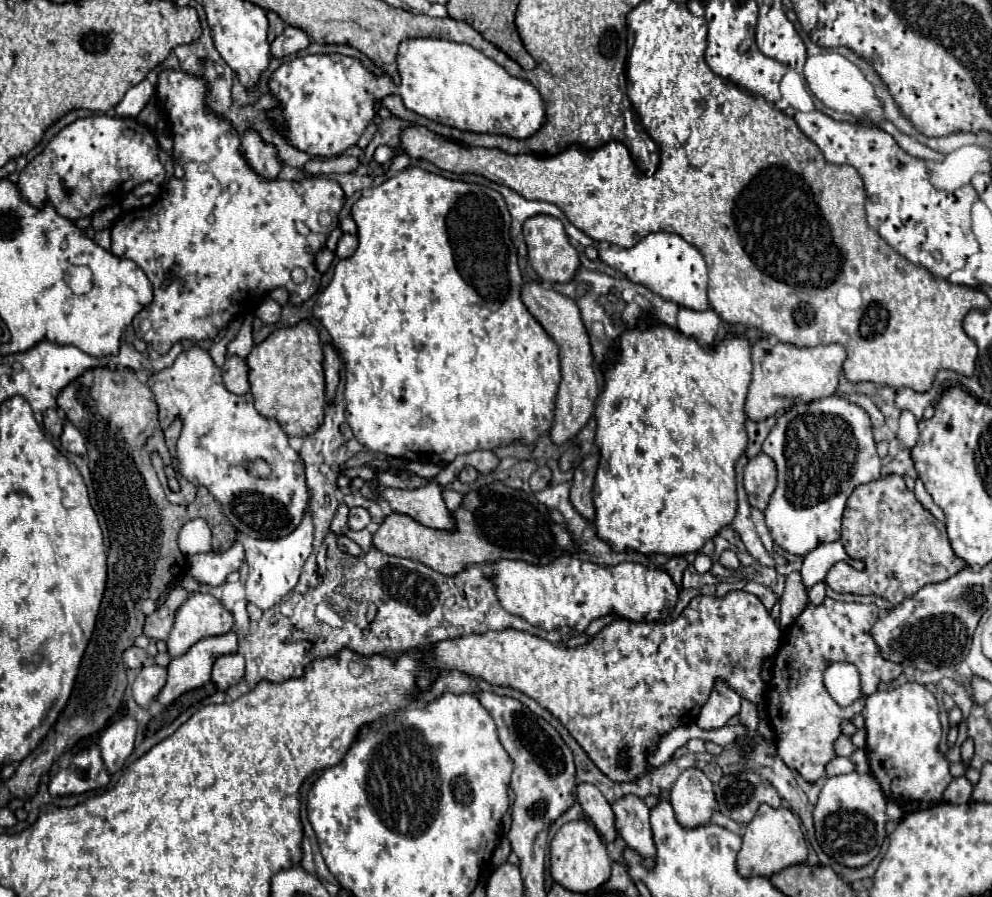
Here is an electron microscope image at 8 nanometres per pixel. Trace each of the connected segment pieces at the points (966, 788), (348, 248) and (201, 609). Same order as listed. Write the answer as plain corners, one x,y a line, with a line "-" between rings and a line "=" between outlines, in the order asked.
963,775
963,777
957,777
951,781
951,785
945,789
943,793
943,801
947,803
969,803
971,801
971,793
973,793
973,785
969,783
969,779
=
343,233
339,243
337,243
337,251
335,253
341,259
345,259
345,257
351,257
355,253
355,249
357,249
357,237
351,235
351,233
=
193,593
175,615
175,625
167,639
167,651
171,657
179,657
199,639
229,633
231,627
233,615
221,605
221,601
207,593

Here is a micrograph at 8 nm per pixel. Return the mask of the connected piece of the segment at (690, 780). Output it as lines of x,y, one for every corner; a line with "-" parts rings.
687,769
671,787
669,801
675,809
677,821
683,827
699,827
709,823
713,807
717,805
713,783
701,769

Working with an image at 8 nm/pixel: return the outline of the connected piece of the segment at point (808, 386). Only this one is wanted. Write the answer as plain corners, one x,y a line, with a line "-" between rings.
761,339
751,347
751,359
753,379
745,401
745,413
751,421
763,421
771,415
783,413
793,403
811,403
835,395
839,375
843,371
843,361
847,359
847,351
843,345
817,345
799,349
795,345

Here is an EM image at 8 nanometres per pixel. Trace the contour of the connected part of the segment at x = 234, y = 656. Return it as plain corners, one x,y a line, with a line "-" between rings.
231,653
223,655
215,661
213,665
213,675
211,679
215,681
219,691
227,691
231,685
239,683
245,675
245,659
241,653

